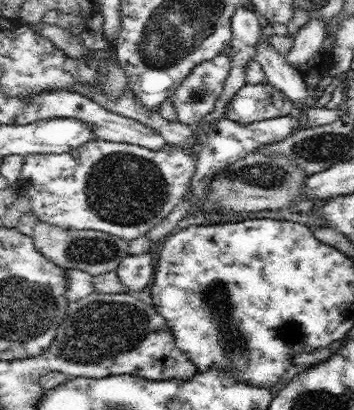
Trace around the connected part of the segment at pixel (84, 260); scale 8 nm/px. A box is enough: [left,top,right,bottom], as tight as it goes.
[31,221,129,276]

